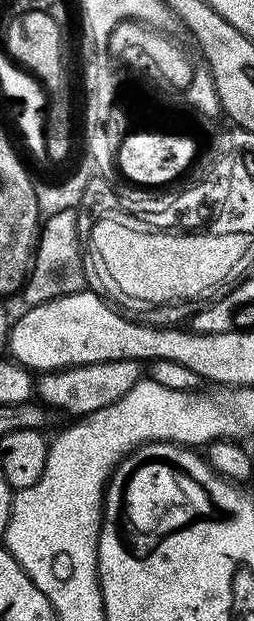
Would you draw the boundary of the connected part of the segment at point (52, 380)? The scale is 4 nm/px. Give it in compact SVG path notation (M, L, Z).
M130 358L69 366L66 370L50 370L42 373L36 379L35 394L46 407L54 411L57 409L65 414L77 414L73 416L88 416L99 412L99 408L107 408L115 404L115 400L127 396L127 392L131 392L131 388L135 388L135 384L142 381L142 378L142 363L132 362Z

